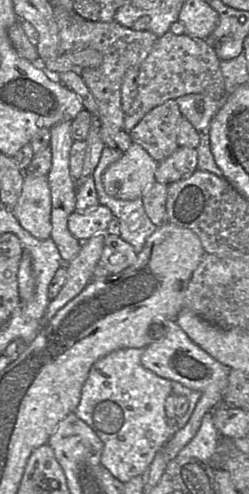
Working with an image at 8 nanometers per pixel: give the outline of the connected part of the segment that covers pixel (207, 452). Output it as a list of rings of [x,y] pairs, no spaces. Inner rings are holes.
[[[213,411],[204,414],[199,431],[179,452],[178,456],[193,457],[209,463],[216,451],[221,435],[213,423]]]

